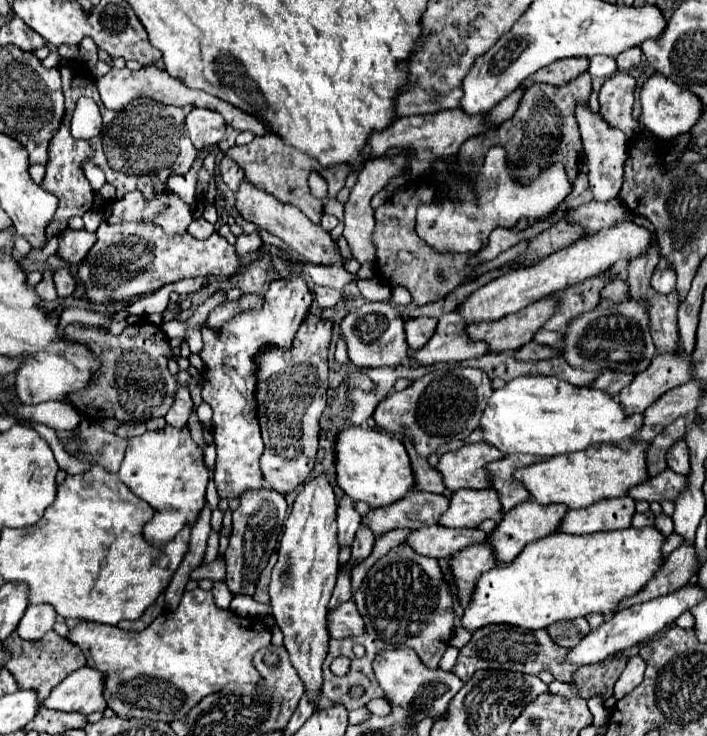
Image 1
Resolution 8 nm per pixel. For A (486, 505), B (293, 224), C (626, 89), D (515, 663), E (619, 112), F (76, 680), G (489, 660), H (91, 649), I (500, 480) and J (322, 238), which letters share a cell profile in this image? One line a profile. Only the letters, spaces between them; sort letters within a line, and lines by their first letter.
A
B J
C E
D G
F
H
I

